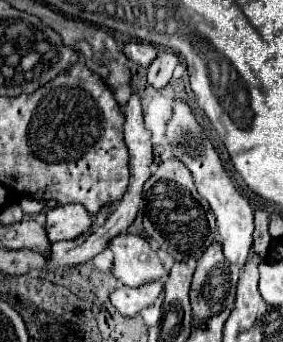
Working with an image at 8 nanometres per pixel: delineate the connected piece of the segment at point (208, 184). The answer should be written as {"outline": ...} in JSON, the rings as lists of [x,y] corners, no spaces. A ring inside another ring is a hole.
{"outline":[[[175,96],[175,100],[173,100],[173,116],[167,122],[165,136],[167,136],[167,142],[169,142],[175,158],[181,160],[191,170],[197,192],[209,202],[211,210],[217,216],[217,228],[219,228],[219,236],[223,242],[225,258],[243,266],[247,262],[247,258],[251,254],[251,246],[253,246],[253,238],[251,238],[253,236],[253,208],[233,186],[209,136],[205,134],[203,126],[197,122],[197,116],[193,114],[189,104],[181,96]]]}

